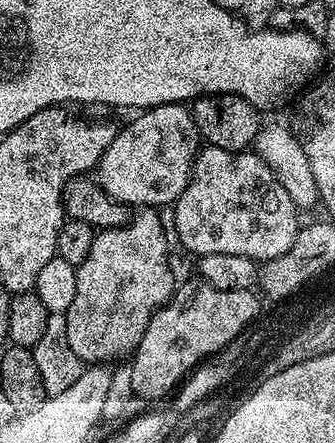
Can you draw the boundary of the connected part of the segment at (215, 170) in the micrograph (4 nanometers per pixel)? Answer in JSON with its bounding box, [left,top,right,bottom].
[172,146,300,262]

